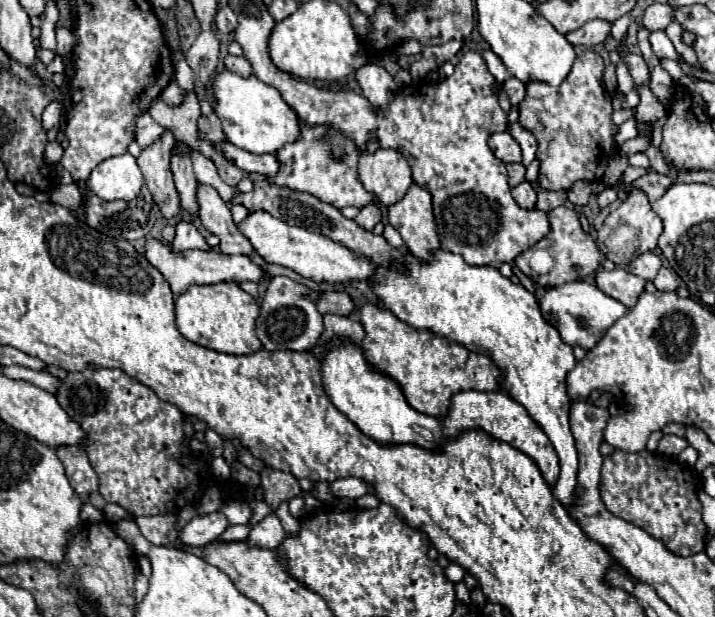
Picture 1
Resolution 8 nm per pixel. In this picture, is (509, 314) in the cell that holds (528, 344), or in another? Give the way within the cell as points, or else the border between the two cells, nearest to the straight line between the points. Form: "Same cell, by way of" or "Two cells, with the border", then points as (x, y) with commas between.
Same cell, by way of (518, 330)

